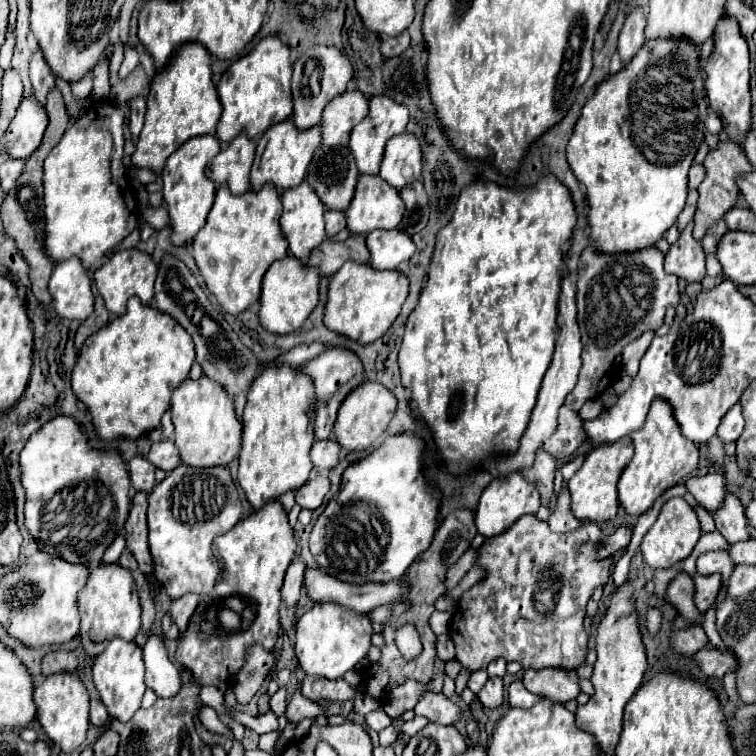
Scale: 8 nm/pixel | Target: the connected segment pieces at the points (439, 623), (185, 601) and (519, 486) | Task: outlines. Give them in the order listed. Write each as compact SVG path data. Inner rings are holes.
M435 610L430 617L429 624L436 635L448 633L448 623L451 615L444 615L444 612Z
M186 594L186 596L182 596L182 598L178 598L178 600L172 602L172 606L170 606L168 612L172 614L172 620L176 622L176 626L180 628L182 634L186 632L188 622L190 622L190 618L192 618L198 602L200 602L200 598L194 596L194 594Z
M510 474L506 480L494 478L490 482L490 486L484 490L484 494L478 502L478 508L476 508L478 534L482 534L484 538L498 536L502 532L506 532L520 516L536 514L538 506L540 506L540 494L538 494L534 484L530 484L522 478L522 474Z

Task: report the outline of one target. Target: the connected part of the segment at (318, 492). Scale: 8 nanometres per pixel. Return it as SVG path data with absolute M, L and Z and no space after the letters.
M314 474L306 486L298 488L296 490L296 502L302 506L302 508L312 508L316 510L322 502L324 502L324 496L328 494L330 490L330 480L326 474Z

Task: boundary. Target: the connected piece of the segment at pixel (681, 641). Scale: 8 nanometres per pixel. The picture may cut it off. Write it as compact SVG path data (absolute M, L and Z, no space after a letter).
M696 624L696 626L688 626L684 630L676 630L672 634L670 642L672 642L672 646L674 646L676 652L690 656L690 654L698 652L702 646L708 644L708 636L706 636L704 628Z

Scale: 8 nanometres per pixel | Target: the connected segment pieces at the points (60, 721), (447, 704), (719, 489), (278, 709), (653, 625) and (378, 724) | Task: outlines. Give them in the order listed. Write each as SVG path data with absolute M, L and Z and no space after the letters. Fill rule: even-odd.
M56 672L44 678L42 684L38 684L34 688L34 702L38 708L38 722L42 724L46 736L58 744L66 754L72 754L74 750L78 750L84 740L86 740L86 732L88 732L88 702L90 702L90 694L86 690L86 686L82 684L82 680L78 678L78 674L72 672Z
M424 692L416 704L416 710L428 718L430 722L438 724L454 724L462 716L462 708L452 704L442 692Z
M708 472L704 476L692 476L686 480L686 488L710 512L716 512L726 496L724 476L718 472Z
M280 688L280 690L272 696L272 700L270 700L270 708L274 710L276 716L284 714L284 710L286 710L286 688Z
M648 608L648 612L646 612L646 632L650 636L656 636L660 632L660 624L662 624L662 612L658 608Z
M381 709L367 714L365 721L370 728L377 732L391 724L391 718Z

